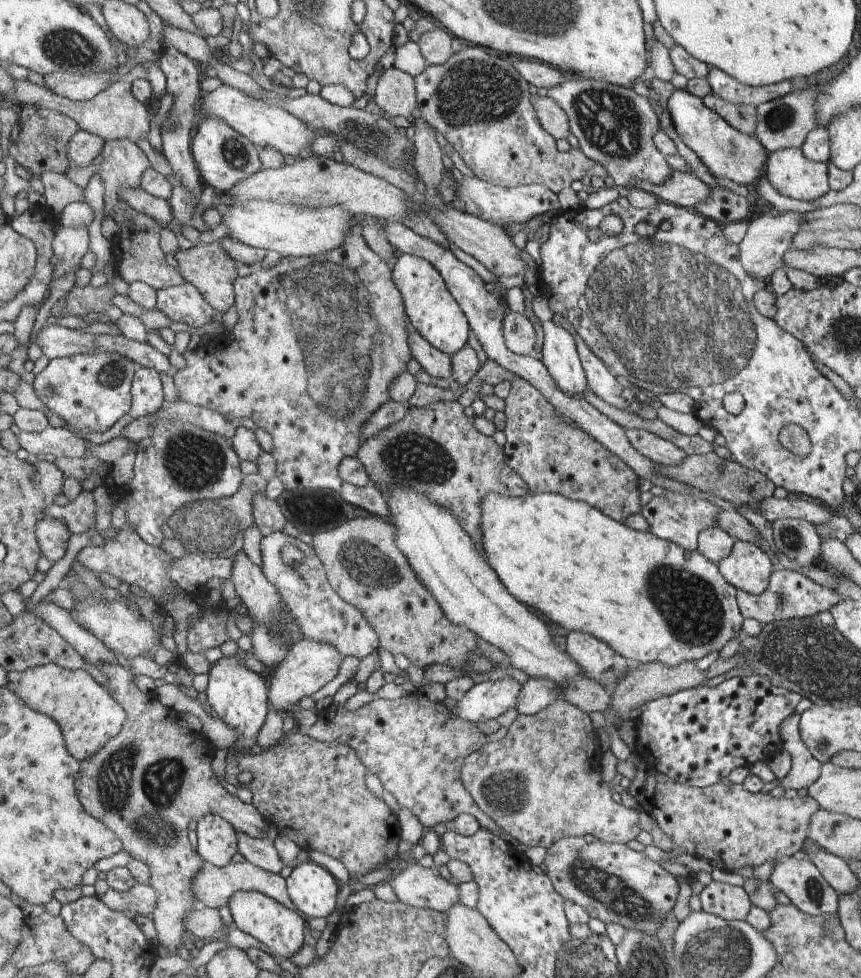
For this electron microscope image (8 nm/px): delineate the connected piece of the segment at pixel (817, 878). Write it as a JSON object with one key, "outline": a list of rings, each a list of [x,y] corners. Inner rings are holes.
{"outline":[[[797,853],[795,856],[784,857],[778,860],[769,881],[778,890],[787,896],[792,905],[811,916],[824,914],[838,914],[839,894],[830,887],[830,884],[822,877],[820,870],[814,862],[811,862],[805,855]]]}

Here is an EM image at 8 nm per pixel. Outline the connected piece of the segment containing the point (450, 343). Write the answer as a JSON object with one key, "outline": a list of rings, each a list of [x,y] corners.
{"outline":[[[400,254],[394,264],[394,284],[404,298],[408,324],[418,330],[418,334],[434,348],[452,358],[466,347],[470,338],[469,318],[460,310],[461,306],[458,306],[457,300],[449,292],[444,278],[429,261],[418,256]]]}

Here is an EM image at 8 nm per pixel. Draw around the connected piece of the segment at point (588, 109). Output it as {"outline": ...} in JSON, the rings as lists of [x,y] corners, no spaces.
{"outline":[[[566,75],[558,86],[547,90],[548,98],[566,112],[569,129],[578,139],[581,152],[600,164],[614,179],[616,186],[633,189],[638,180],[648,180],[656,186],[670,180],[673,170],[653,140],[654,134],[661,130],[659,118],[647,97],[638,96],[633,88],[586,77],[573,80],[570,75]]]}

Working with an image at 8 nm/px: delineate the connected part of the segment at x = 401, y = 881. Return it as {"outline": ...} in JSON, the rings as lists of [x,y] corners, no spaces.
{"outline":[[[420,863],[406,866],[387,882],[404,905],[446,912],[460,901],[459,884],[443,878],[438,869],[424,868]]]}

